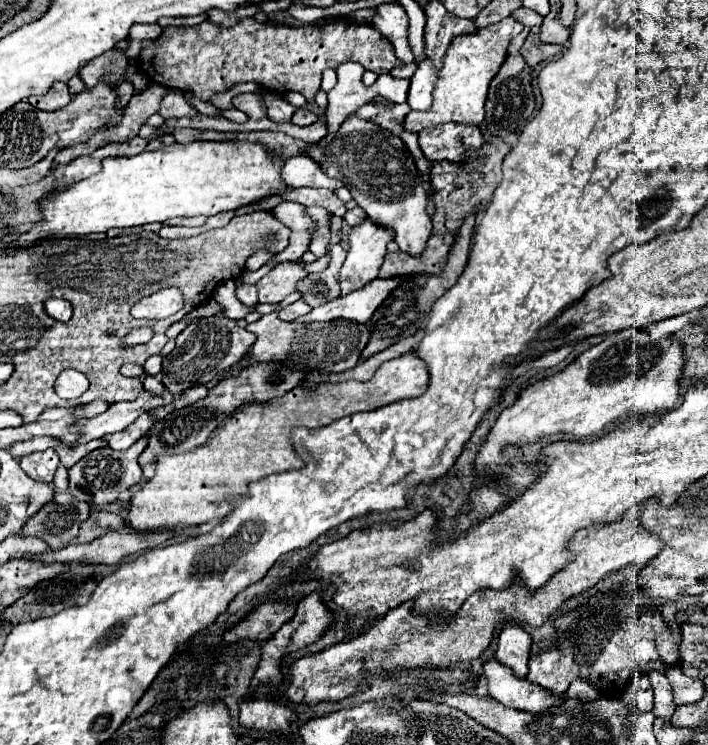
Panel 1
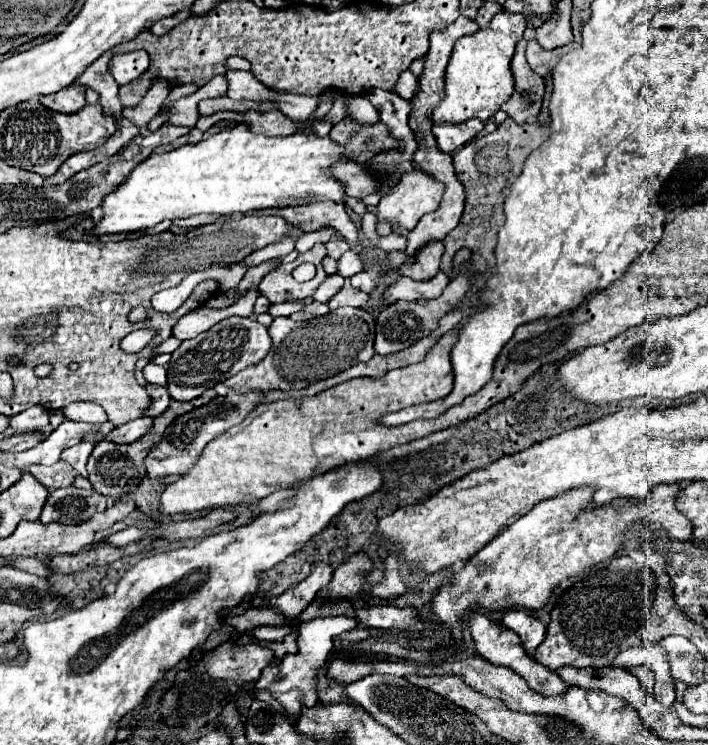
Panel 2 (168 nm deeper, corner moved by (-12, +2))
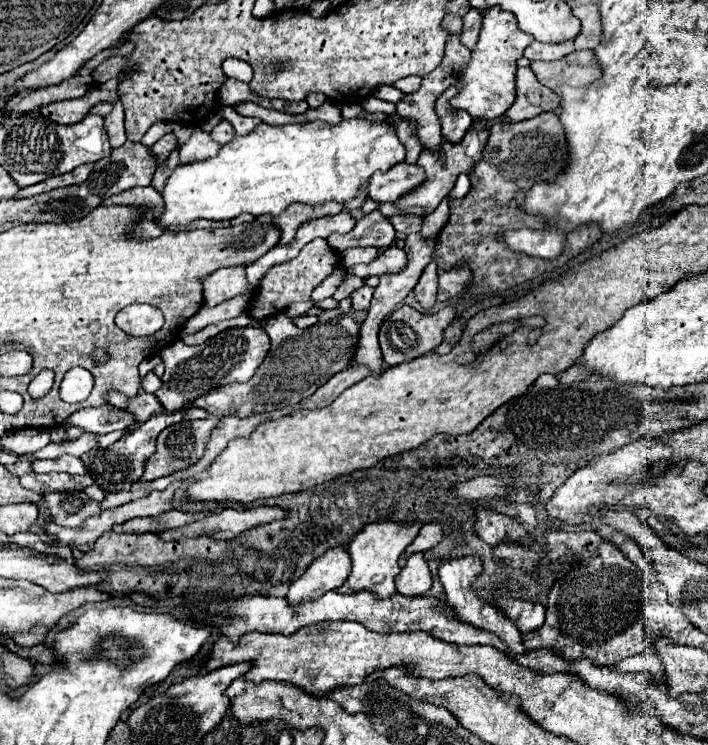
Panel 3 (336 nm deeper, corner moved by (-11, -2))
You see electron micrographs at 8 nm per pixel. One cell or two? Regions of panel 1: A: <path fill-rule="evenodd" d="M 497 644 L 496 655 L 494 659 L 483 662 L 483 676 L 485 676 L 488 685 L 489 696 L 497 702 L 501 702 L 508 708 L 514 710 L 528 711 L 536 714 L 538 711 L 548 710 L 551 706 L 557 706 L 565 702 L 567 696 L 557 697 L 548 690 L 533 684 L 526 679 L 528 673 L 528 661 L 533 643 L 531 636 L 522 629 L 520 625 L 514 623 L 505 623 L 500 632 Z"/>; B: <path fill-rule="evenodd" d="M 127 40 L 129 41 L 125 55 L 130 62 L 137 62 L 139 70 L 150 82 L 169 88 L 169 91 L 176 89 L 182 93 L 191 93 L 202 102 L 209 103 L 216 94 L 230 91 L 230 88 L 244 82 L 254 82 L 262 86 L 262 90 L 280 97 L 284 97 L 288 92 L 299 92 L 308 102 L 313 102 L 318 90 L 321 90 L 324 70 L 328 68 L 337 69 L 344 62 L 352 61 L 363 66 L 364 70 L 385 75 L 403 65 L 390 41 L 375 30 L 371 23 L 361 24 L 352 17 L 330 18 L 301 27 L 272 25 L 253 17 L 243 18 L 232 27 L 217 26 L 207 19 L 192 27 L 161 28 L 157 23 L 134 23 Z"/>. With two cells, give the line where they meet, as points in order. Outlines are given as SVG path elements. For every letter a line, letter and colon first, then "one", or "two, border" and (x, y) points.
A: two, border (494, 659), (507, 665), (516, 676), (525, 679)
B: two, border (163, 28), (155, 40), (145, 40), (142, 43), (137, 62)

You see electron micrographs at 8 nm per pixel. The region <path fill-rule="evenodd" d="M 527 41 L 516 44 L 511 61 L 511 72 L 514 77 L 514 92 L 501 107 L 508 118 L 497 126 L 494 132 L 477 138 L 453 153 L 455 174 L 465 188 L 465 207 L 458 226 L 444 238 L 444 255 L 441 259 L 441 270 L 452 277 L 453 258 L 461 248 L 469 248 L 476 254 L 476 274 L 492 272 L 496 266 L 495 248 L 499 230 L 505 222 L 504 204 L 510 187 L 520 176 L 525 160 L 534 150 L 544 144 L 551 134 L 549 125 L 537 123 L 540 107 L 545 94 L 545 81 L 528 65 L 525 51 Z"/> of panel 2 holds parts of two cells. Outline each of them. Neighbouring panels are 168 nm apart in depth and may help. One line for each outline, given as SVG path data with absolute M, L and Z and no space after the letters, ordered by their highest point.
M527 41L516 44L511 61L511 72L514 77L514 92L501 107L509 118L518 124L537 122L540 107L545 94L545 81L528 65L525 51Z
M506 118L494 132L477 138L453 153L455 174L465 188L465 207L458 226L444 238L444 255L441 270L452 277L453 258L461 248L469 248L476 254L476 274L492 272L496 266L495 248L499 230L505 222L504 204L510 187L520 176L525 160L534 150L544 144L551 134L549 125L537 122L518 124L512 118Z

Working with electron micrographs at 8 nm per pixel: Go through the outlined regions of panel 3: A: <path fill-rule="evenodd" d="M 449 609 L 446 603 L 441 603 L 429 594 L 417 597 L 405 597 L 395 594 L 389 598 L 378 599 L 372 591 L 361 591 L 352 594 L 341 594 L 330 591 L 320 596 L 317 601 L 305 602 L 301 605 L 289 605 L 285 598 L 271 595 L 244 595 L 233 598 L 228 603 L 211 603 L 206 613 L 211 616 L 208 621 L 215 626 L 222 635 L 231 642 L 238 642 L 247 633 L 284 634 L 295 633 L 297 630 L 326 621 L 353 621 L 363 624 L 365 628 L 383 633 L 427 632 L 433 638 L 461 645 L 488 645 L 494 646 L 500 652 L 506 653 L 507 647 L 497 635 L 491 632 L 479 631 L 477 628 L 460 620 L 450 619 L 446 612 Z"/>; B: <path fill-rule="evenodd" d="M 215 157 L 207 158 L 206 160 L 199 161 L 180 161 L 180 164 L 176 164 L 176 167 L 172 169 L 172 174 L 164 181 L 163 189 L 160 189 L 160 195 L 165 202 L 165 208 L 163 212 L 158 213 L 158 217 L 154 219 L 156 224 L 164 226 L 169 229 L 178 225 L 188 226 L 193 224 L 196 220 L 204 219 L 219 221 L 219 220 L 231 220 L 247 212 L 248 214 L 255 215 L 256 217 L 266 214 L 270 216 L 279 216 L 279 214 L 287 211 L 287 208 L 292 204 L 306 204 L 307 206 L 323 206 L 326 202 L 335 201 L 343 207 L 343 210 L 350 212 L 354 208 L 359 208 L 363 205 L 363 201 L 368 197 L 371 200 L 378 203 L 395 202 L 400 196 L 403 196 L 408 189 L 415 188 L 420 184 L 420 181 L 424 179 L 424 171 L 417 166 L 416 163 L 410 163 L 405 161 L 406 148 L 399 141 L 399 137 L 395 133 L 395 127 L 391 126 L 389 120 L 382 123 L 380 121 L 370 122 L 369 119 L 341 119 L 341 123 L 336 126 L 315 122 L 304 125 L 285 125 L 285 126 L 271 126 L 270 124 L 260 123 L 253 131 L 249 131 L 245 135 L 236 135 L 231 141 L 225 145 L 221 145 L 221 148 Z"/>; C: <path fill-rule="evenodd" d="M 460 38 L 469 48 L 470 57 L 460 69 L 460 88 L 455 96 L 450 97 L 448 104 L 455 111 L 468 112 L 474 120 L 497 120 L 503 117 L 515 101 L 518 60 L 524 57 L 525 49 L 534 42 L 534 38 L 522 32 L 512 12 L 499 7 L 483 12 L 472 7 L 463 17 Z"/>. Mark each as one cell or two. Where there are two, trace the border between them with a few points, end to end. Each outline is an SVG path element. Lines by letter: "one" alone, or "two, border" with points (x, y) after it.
A: one
B: two, border (404, 161), (394, 163), (384, 171), (376, 170), (366, 183), (367, 196)
C: two, border (483, 12), (481, 14), (481, 27), (476, 42), (470, 51)

